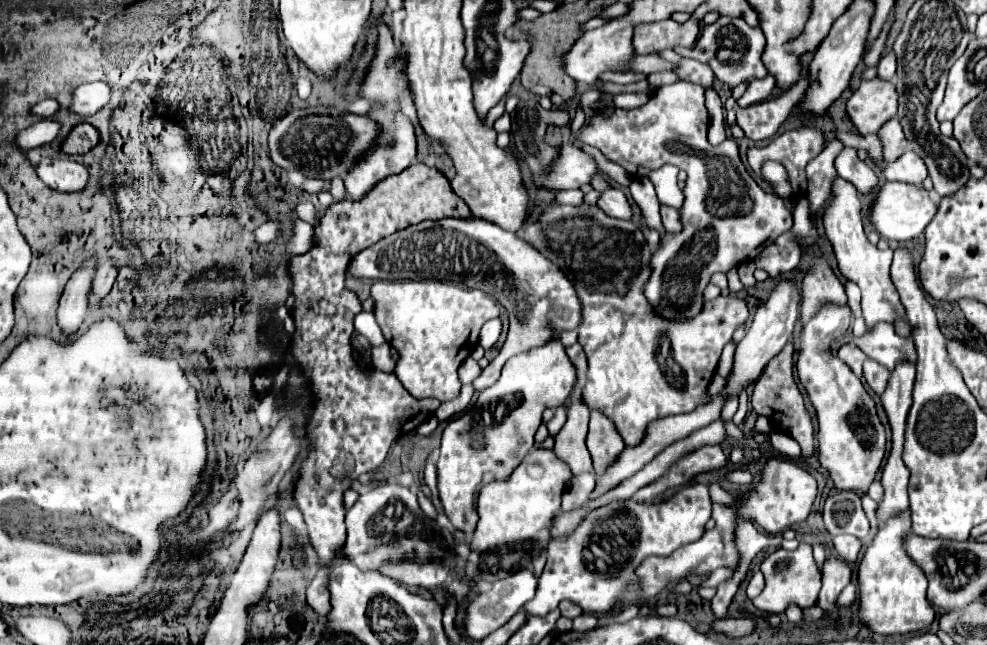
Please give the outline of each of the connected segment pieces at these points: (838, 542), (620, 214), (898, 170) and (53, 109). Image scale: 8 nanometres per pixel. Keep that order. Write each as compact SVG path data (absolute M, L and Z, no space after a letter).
M836 536L834 538L834 548L836 548L836 552L842 560L856 562L856 558L862 550L862 542L856 536Z
M618 188L606 190L602 194L602 198L598 200L598 206L612 218L620 218L620 220L632 218L632 206L630 206L628 198L624 196L624 192L618 190Z
M908 150L904 152L904 156L900 156L900 160L886 164L882 174L890 182L900 180L900 182L910 182L910 184L922 184L924 178L928 176L928 170L926 170L924 160L914 150Z
M42 100L42 102L38 102L36 106L34 106L34 114L38 114L38 116L44 116L44 118L50 118L50 116L54 116L56 112L60 110L60 104L56 102L56 100Z

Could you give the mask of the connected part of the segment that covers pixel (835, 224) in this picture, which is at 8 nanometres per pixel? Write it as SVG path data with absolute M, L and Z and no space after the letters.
M836 178L836 188L832 188L832 200L828 202L828 208L824 210L822 222L826 228L826 236L836 252L840 274L846 280L858 284L862 290L862 314L864 314L868 330L872 330L878 322L894 324L900 318L906 320L904 306L890 280L892 250L882 252L868 242L864 228L862 228L862 206L860 206L858 192L844 178Z

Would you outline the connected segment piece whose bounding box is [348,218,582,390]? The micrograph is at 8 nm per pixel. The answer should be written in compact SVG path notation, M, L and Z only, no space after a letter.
M480 218L426 220L408 226L358 252L350 260L348 272L356 278L372 280L460 282L466 288L480 288L482 292L496 296L510 314L510 332L500 354L484 368L480 378L474 380L476 390L492 386L498 380L504 362L516 352L556 340L562 330L576 330L582 322L582 304L572 280L532 244Z

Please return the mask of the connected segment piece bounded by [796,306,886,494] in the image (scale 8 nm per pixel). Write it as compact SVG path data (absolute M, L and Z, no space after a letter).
M824 308L820 316L814 316L806 326L802 326L802 350L798 358L798 378L808 390L808 398L816 408L818 416L818 460L834 480L838 490L868 492L874 476L880 468L886 450L884 426L876 414L876 404L854 376L854 372L840 360L832 356L828 342L838 334L844 334L850 326L850 308Z

